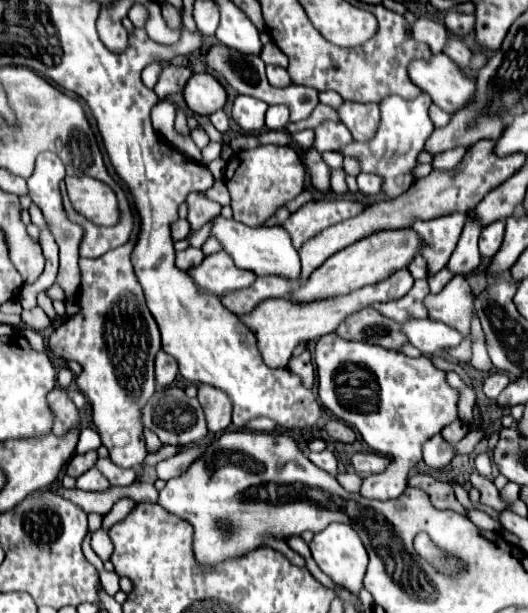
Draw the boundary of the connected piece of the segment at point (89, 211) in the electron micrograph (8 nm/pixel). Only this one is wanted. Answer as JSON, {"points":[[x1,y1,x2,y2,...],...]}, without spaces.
{"points":[[77,176,77,178,65,178,69,198,77,212,93,220,101,226,113,226,115,220,119,220,117,210,117,198,109,186,105,186,101,180,89,178,89,176]]}

